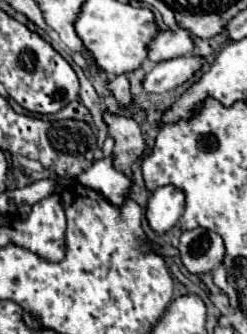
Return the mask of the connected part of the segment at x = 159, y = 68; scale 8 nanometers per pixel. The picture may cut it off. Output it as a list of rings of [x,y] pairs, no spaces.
[[[178,57],[156,63],[144,77],[142,87],[146,93],[166,93],[186,83],[202,67],[202,57]]]

